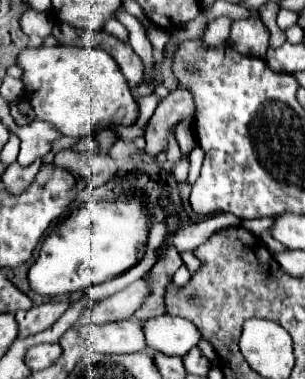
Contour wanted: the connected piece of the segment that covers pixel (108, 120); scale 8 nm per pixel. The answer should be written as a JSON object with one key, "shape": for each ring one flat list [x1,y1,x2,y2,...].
{"shape":[[69,45,25,47,17,55,17,67,23,71,23,97,29,99,35,119,47,121,61,135,85,139,111,125,133,125,137,117,137,103,129,91,125,75,103,49]]}

